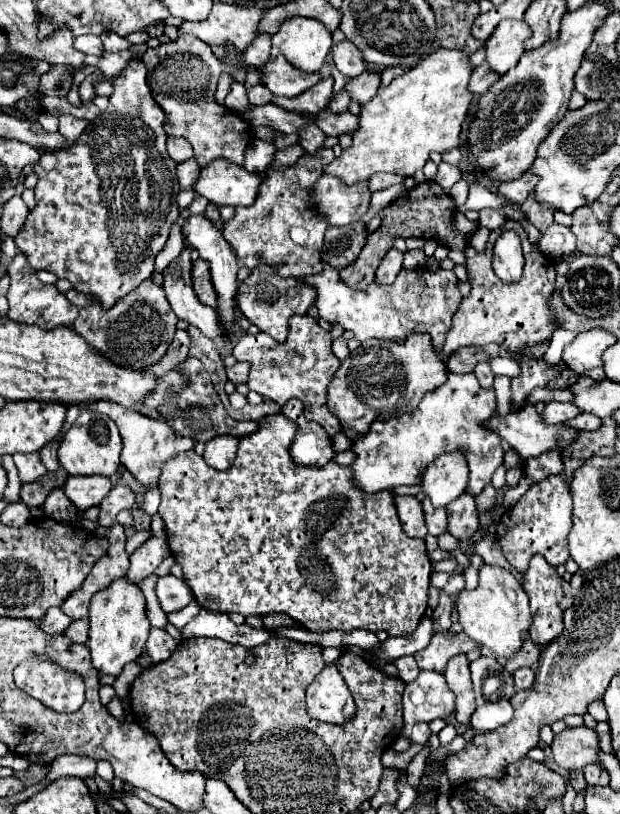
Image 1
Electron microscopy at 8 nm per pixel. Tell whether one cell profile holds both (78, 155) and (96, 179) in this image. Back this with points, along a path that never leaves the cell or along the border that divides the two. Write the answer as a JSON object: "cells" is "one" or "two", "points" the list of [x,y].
{"cells":"one","points":[[86,167]]}

